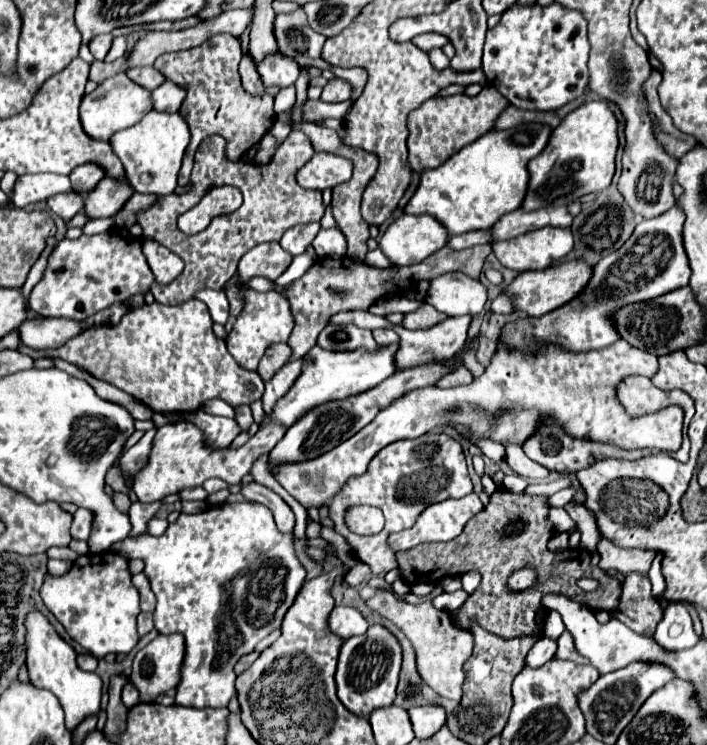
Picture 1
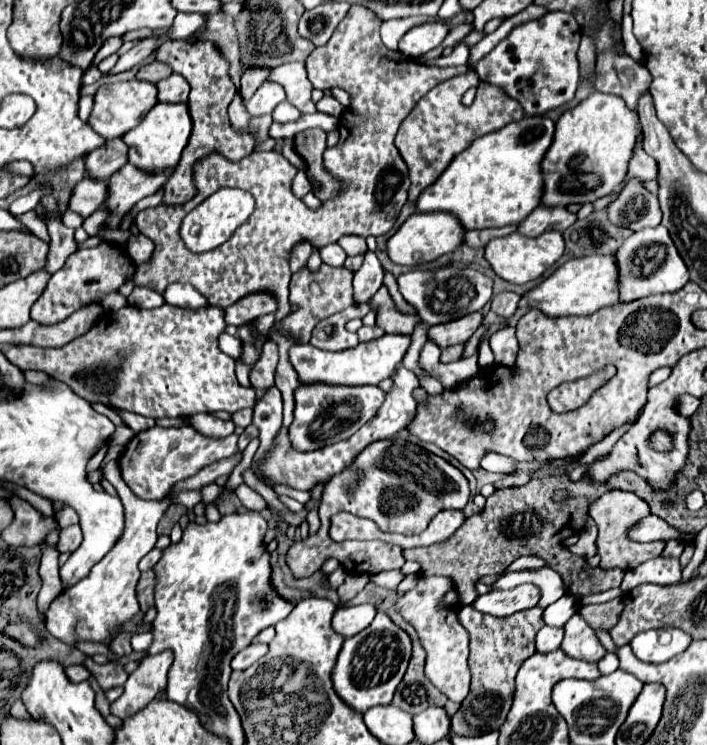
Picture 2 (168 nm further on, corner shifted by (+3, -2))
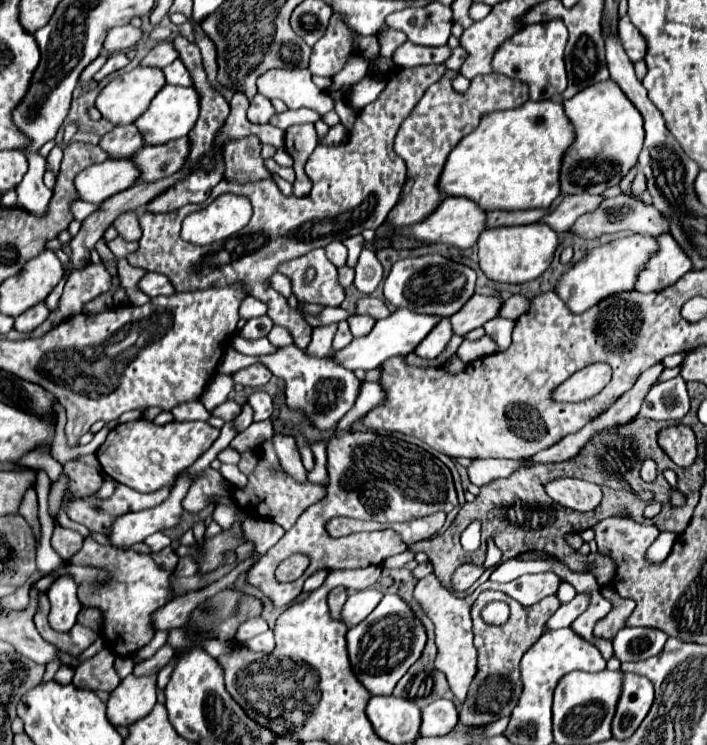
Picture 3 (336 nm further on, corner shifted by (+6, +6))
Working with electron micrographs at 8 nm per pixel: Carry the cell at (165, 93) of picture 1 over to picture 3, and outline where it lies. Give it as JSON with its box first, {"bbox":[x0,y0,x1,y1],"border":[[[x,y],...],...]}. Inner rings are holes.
{"bbox":[162,59,192,87],"border":[[[176,59],[172,65],[162,69],[166,75],[166,81],[170,85],[182,85],[182,87],[190,87],[192,85],[192,77],[188,73],[188,69],[184,67],[184,63],[180,59]]]}

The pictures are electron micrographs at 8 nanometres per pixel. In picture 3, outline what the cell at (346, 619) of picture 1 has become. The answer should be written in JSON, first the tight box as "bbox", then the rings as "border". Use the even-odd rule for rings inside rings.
{"bbox":[342,589,382,625],"border":[[[364,589],[364,591],[352,593],[342,611],[344,623],[358,625],[360,621],[364,621],[380,603],[380,599],[382,599],[382,593],[378,589]]]}

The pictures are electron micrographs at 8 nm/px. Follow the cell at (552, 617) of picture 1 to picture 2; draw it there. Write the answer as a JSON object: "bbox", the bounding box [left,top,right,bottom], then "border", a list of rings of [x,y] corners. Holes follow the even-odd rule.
{"bbox":[543,595,577,627],"border":[[[563,595],[559,601],[555,601],[553,605],[549,605],[543,613],[545,625],[549,627],[563,627],[565,621],[577,611],[577,599],[573,595]]]}

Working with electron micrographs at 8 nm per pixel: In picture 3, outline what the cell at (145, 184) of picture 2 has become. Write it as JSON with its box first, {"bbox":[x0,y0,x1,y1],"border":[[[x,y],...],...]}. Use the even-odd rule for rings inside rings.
{"bbox":[134,137,190,181],"border":[[[180,137],[176,141],[168,141],[164,145],[146,145],[140,149],[134,159],[140,167],[144,181],[158,181],[162,177],[174,175],[188,159],[190,139]]]}

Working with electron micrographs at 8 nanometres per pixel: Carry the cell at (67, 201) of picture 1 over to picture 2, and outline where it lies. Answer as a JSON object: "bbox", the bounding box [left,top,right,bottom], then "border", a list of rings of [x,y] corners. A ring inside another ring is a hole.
{"bbox":[67,177,107,217],"border":[[[85,177],[75,185],[67,209],[79,213],[81,217],[89,217],[93,211],[97,211],[103,205],[105,199],[107,199],[107,183]]]}

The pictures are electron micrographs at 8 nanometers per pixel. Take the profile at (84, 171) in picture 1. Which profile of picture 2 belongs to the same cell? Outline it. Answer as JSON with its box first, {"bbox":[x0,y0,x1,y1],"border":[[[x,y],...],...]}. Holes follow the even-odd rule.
{"bbox":[85,139,127,181],"border":[[[121,139],[107,141],[105,147],[85,157],[85,177],[107,181],[127,163],[127,145]]]}

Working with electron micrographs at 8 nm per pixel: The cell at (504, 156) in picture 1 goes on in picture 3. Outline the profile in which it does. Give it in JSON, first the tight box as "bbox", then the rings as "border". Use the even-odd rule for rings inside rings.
{"bbox":[440,101,574,211],"border":[[[526,101],[512,111],[494,111],[482,115],[480,125],[466,135],[454,151],[448,155],[444,173],[440,177],[440,189],[446,195],[468,197],[476,201],[484,211],[494,209],[548,209],[560,195],[560,165],[566,149],[574,143],[574,127],[558,101]]]}

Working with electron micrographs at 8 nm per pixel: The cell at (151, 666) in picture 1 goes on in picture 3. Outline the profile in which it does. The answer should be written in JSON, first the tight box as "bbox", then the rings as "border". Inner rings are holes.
{"bbox":[106,675,156,727],"border":[[[128,675],[110,693],[106,717],[114,727],[130,727],[132,723],[146,717],[154,705],[156,705],[156,677]]]}

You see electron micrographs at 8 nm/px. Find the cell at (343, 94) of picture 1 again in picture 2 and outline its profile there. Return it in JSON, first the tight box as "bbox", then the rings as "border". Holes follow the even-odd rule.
{"bbox":[317,95,343,117],"border":[[[323,95],[317,101],[317,111],[323,111],[323,113],[329,113],[329,115],[339,117],[343,113],[343,105],[333,95]]]}

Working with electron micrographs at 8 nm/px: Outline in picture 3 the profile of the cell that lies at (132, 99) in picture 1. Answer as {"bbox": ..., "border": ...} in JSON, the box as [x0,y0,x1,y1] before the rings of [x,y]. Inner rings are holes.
{"bbox":[96,65,166,125],"border":[[[138,65],[136,69],[132,69],[130,73],[122,73],[122,77],[112,79],[102,93],[96,99],[96,107],[102,113],[102,117],[106,117],[108,121],[112,121],[114,125],[128,125],[134,123],[150,105],[150,101],[154,99],[154,95],[166,85],[164,73],[160,69],[152,69],[152,67],[142,67]]]}

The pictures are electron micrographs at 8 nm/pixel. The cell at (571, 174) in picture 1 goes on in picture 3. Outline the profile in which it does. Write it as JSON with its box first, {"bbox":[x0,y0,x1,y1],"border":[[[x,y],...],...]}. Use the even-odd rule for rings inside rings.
{"bbox":[560,79,644,195],"border":[[[612,79],[582,89],[562,105],[576,131],[576,141],[566,151],[560,171],[562,193],[600,195],[608,187],[618,185],[638,161],[638,153],[644,141],[644,121],[640,111],[628,101],[628,97],[624,97],[624,91]]]}

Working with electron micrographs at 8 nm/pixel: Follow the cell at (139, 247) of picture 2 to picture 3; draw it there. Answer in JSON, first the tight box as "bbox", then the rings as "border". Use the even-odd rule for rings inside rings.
{"bbox":[114,213,142,241],"border":[[[122,213],[120,217],[116,217],[114,227],[118,231],[118,235],[122,235],[126,241],[138,241],[142,237],[142,229],[138,223],[138,213]]]}

